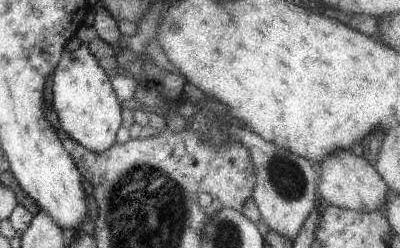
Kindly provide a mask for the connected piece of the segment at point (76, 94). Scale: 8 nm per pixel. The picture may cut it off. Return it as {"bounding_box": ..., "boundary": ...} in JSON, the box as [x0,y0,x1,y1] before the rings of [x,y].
{"bounding_box":[51,43,121,152],"boundary":[[[81,43],[72,52],[63,50],[52,75],[51,104],[59,120],[60,134],[67,135],[92,152],[107,150],[116,142],[116,132],[121,127],[121,108],[106,76],[107,72],[88,52],[86,43]]]}

